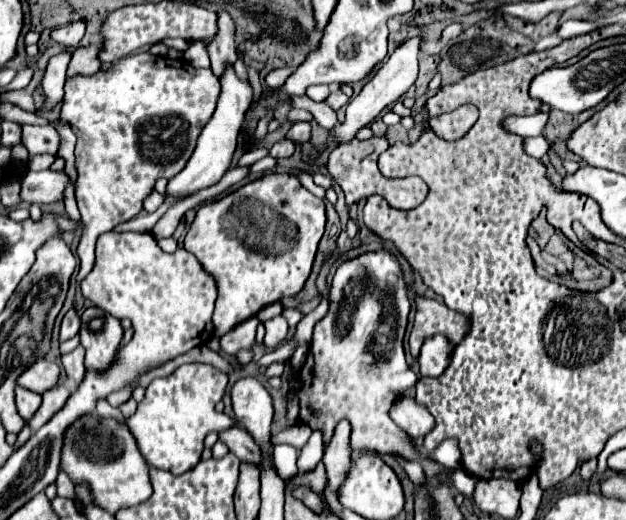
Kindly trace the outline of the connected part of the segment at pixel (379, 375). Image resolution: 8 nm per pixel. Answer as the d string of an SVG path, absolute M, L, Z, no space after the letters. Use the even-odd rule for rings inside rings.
M385 250L379 252L369 252L363 254L355 260L349 260L339 266L333 286L331 286L331 308L327 316L315 326L313 330L313 340L309 344L309 358L305 362L305 376L303 378L303 388L299 390L299 404L301 404L301 422L305 422L311 430L321 430L323 440L329 442L333 436L333 426L345 418L353 426L351 434L351 448L359 454L391 454L391 456L403 456L407 460L417 460L421 462L423 470L427 476L437 476L437 474L447 474L449 480L453 480L453 486L465 496L471 498L477 478L471 476L469 472L461 470L445 470L441 464L429 460L421 452L415 450L411 444L409 434L405 434L397 424L391 422L389 418L389 408L397 400L395 394L403 394L409 386L417 384L417 376L405 362L403 354L403 334L407 326L407 314L411 310L411 300L407 298L407 284L403 280L399 262L395 256L391 256Z

